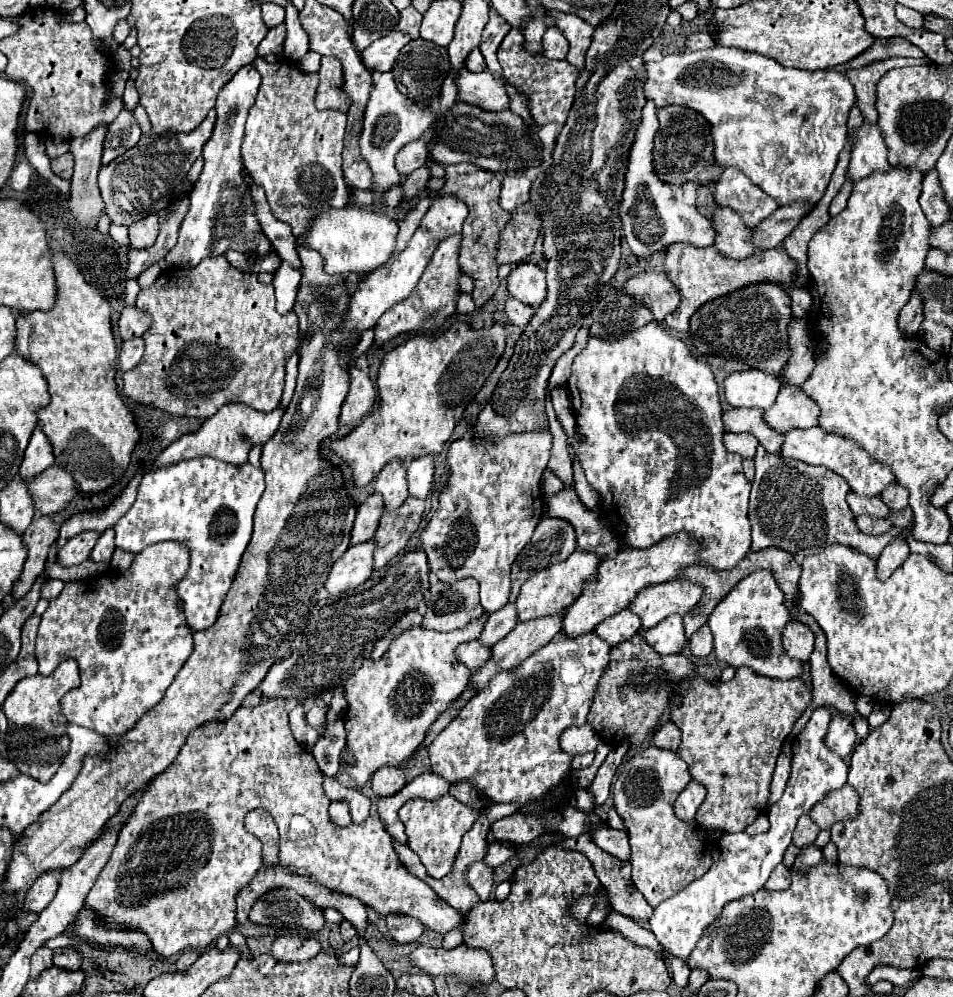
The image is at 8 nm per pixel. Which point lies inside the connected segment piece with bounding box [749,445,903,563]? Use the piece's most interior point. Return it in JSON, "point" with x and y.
{"point":[799,508]}

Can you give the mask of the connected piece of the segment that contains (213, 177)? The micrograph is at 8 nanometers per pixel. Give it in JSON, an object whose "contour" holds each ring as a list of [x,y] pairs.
{"contour":[[[241,67],[235,77],[221,89],[217,97],[217,121],[211,139],[203,149],[205,167],[201,177],[191,191],[191,207],[181,223],[179,241],[167,253],[167,265],[199,265],[205,257],[225,255],[229,249],[243,253],[271,253],[271,245],[267,237],[261,233],[257,217],[253,213],[253,203],[249,197],[249,185],[243,177],[243,159],[241,159],[241,141],[243,141],[243,125],[247,119],[247,111],[255,103],[255,95],[259,93],[261,75],[255,73],[255,67]]]}

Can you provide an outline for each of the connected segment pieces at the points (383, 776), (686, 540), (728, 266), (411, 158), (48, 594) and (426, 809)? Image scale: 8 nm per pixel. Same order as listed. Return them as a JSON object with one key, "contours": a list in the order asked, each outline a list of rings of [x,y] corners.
{"contours":[[[[381,767],[379,771],[375,771],[375,775],[371,777],[371,787],[377,795],[381,797],[389,797],[395,795],[399,789],[403,789],[407,783],[403,769],[399,767]]],[[[681,531],[677,535],[665,537],[655,547],[619,551],[615,555],[615,559],[605,557],[601,561],[601,565],[599,565],[597,581],[595,583],[587,583],[587,587],[583,587],[583,595],[565,611],[563,633],[567,637],[577,637],[577,635],[589,633],[603,619],[627,609],[631,599],[635,599],[635,595],[639,591],[643,591],[643,589],[647,589],[651,585],[659,585],[659,583],[665,583],[665,581],[679,579],[679,575],[681,575],[681,571],[685,567],[701,563],[699,549],[701,549],[701,543],[697,539],[691,539],[685,531]]],[[[675,243],[667,249],[665,253],[665,269],[669,279],[675,283],[675,287],[681,293],[681,305],[677,311],[669,313],[665,317],[665,325],[673,331],[687,333],[689,329],[689,317],[707,301],[717,299],[719,295],[727,295],[731,291],[739,291],[739,287],[747,287],[751,283],[779,283],[789,291],[789,297],[793,301],[793,315],[795,317],[807,317],[811,309],[811,293],[805,287],[795,287],[797,279],[797,263],[783,251],[779,249],[769,249],[769,251],[759,251],[757,255],[745,259],[745,261],[735,261],[719,255],[715,247],[699,249],[687,243]]],[[[423,139],[411,141],[395,157],[395,167],[397,167],[397,171],[401,171],[401,175],[409,175],[411,171],[423,167],[423,163],[427,161],[427,155],[429,155],[429,151],[427,151],[427,143]]],[[[49,579],[41,589],[41,598],[52,599],[59,596],[65,586],[65,582],[58,579]]],[[[443,795],[441,799],[435,799],[435,801],[409,799],[399,809],[399,817],[401,817],[401,821],[405,825],[405,833],[407,833],[407,845],[419,855],[427,873],[435,879],[443,879],[451,871],[463,835],[471,829],[471,823],[475,823],[475,819],[479,819],[481,813],[483,813],[483,809],[481,811],[471,809],[471,807],[459,803],[451,795]]]]}

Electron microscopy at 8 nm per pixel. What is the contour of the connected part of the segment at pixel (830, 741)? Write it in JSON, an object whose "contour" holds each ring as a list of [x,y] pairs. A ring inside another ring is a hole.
{"contour":[[[841,715],[833,717],[827,733],[827,747],[839,757],[847,757],[851,755],[855,743],[857,743],[857,733],[853,729],[851,717],[841,717]]]}

